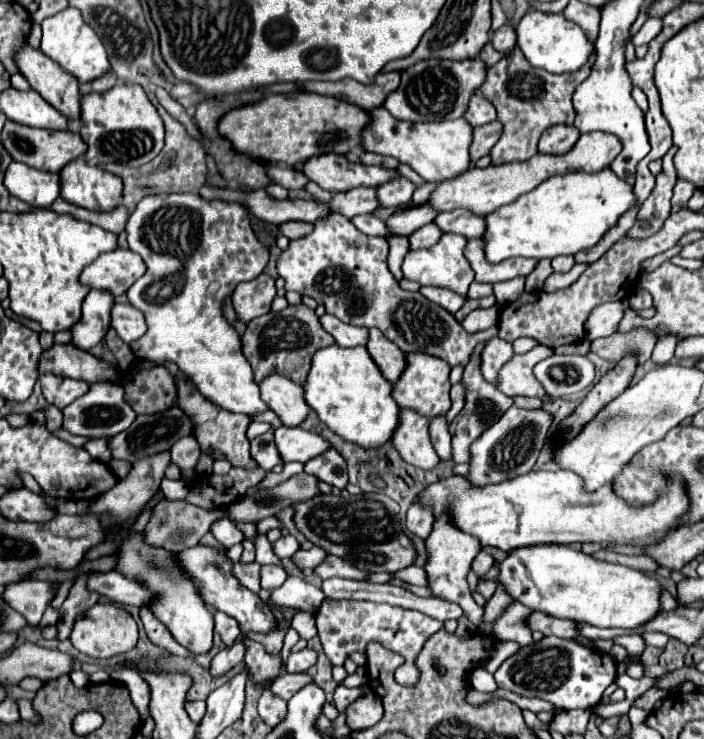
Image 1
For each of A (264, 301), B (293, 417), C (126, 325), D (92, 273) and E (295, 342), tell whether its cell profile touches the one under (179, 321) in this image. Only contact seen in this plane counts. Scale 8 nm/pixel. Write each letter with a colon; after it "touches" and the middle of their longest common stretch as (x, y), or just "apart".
A: touches (245, 281)
B: touches (262, 399)
C: touches (144, 319)
D: touches (144, 265)
E: touches (248, 362)

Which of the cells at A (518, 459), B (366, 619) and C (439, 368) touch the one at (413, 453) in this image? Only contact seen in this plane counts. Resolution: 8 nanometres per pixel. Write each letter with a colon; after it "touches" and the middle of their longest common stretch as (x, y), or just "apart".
A: apart
B: apart
C: touches (415, 412)

